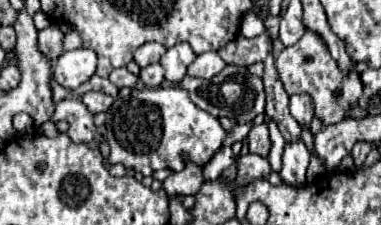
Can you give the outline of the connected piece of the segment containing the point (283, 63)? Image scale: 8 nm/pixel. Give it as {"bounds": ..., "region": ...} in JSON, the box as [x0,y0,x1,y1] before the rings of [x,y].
{"bounds":[276,32,364,126],"region":[[[306,32],[294,46],[284,48],[276,58],[276,70],[280,74],[280,82],[284,84],[284,90],[288,96],[306,92],[316,110],[316,118],[322,122],[322,126],[332,126],[332,122],[342,122],[348,118],[348,106],[356,106],[360,100],[360,94],[364,92],[360,74],[356,70],[342,72],[336,60],[330,56],[326,44],[316,32]]]}

